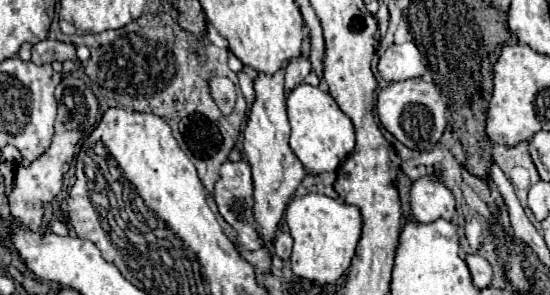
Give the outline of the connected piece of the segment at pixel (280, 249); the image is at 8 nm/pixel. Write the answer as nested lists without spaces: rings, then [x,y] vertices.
[[[278,232],[276,240],[274,240],[274,254],[282,260],[288,260],[292,252],[292,238],[288,232]]]

